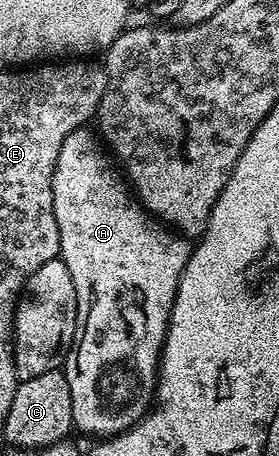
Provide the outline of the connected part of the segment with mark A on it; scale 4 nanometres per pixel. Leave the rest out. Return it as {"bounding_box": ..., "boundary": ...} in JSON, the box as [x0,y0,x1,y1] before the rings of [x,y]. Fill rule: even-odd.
{"bounding_box":[52,126,192,437],"boundary":[[[82,126],[74,133],[70,133],[70,137],[66,137],[66,141],[62,143],[62,149],[58,151],[58,165],[54,169],[54,181],[52,182],[54,217],[58,221],[58,229],[62,236],[59,258],[63,259],[66,269],[70,269],[70,277],[74,277],[74,293],[78,301],[76,340],[73,341],[72,348],[68,351],[67,362],[65,362],[62,370],[66,381],[70,381],[73,428],[77,432],[85,431],[88,435],[96,435],[92,437],[111,437],[113,435],[123,435],[134,424],[140,422],[148,414],[154,402],[156,376],[160,370],[160,351],[164,348],[164,338],[168,332],[168,322],[170,321],[172,306],[176,300],[180,275],[186,269],[188,258],[192,255],[192,247],[183,234],[173,233],[167,226],[162,225],[161,220],[153,217],[144,210],[143,206],[134,202],[125,176],[119,170],[116,170],[117,172],[112,171],[113,160],[106,150],[105,144],[98,138],[95,130],[92,130],[93,132],[88,130],[87,126]]]}

